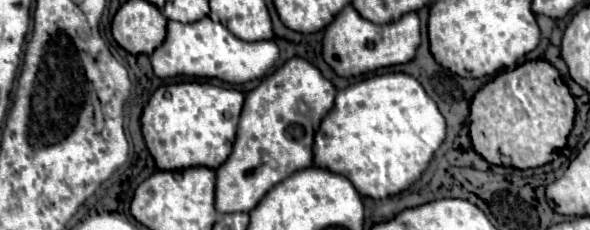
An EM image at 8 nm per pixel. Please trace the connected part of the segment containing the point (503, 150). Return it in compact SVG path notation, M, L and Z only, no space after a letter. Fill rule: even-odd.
M546 60L524 62L514 70L498 74L478 90L470 104L470 140L474 150L490 164L518 170L536 168L554 160L566 146L574 112L574 100L558 70Z

